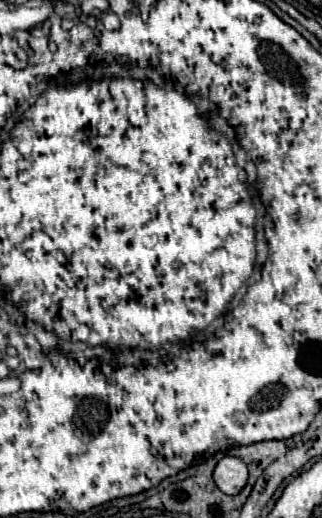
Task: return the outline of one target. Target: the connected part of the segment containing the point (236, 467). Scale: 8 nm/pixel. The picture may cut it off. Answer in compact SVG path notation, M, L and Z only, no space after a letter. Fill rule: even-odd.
M222 457L214 469L214 483L226 495L238 495L248 481L246 463L238 457Z

